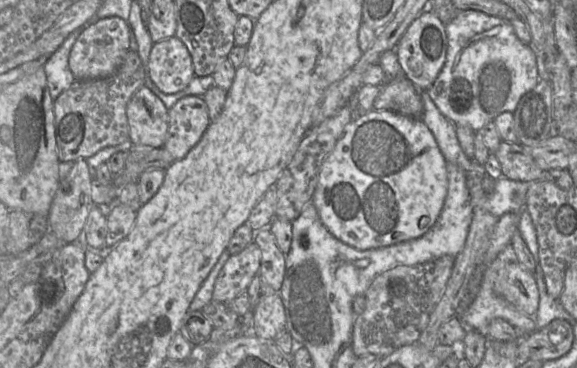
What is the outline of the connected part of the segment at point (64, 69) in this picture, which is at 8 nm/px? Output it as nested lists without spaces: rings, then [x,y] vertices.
[[[84,28],[74,30],[43,66],[51,98],[55,100],[75,81],[69,68],[71,49]]]

